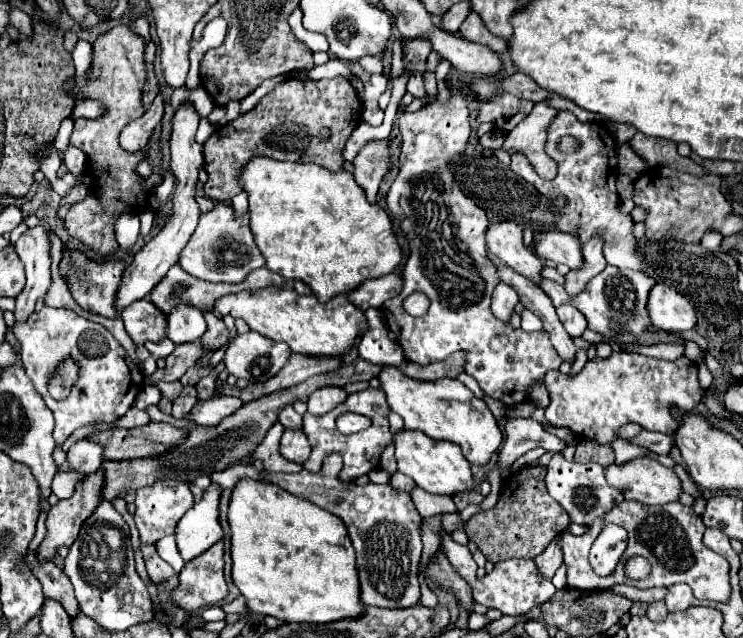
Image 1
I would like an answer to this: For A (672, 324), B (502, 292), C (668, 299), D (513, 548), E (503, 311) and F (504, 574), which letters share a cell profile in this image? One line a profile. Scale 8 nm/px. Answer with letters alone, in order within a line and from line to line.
A C
B E
D
F

